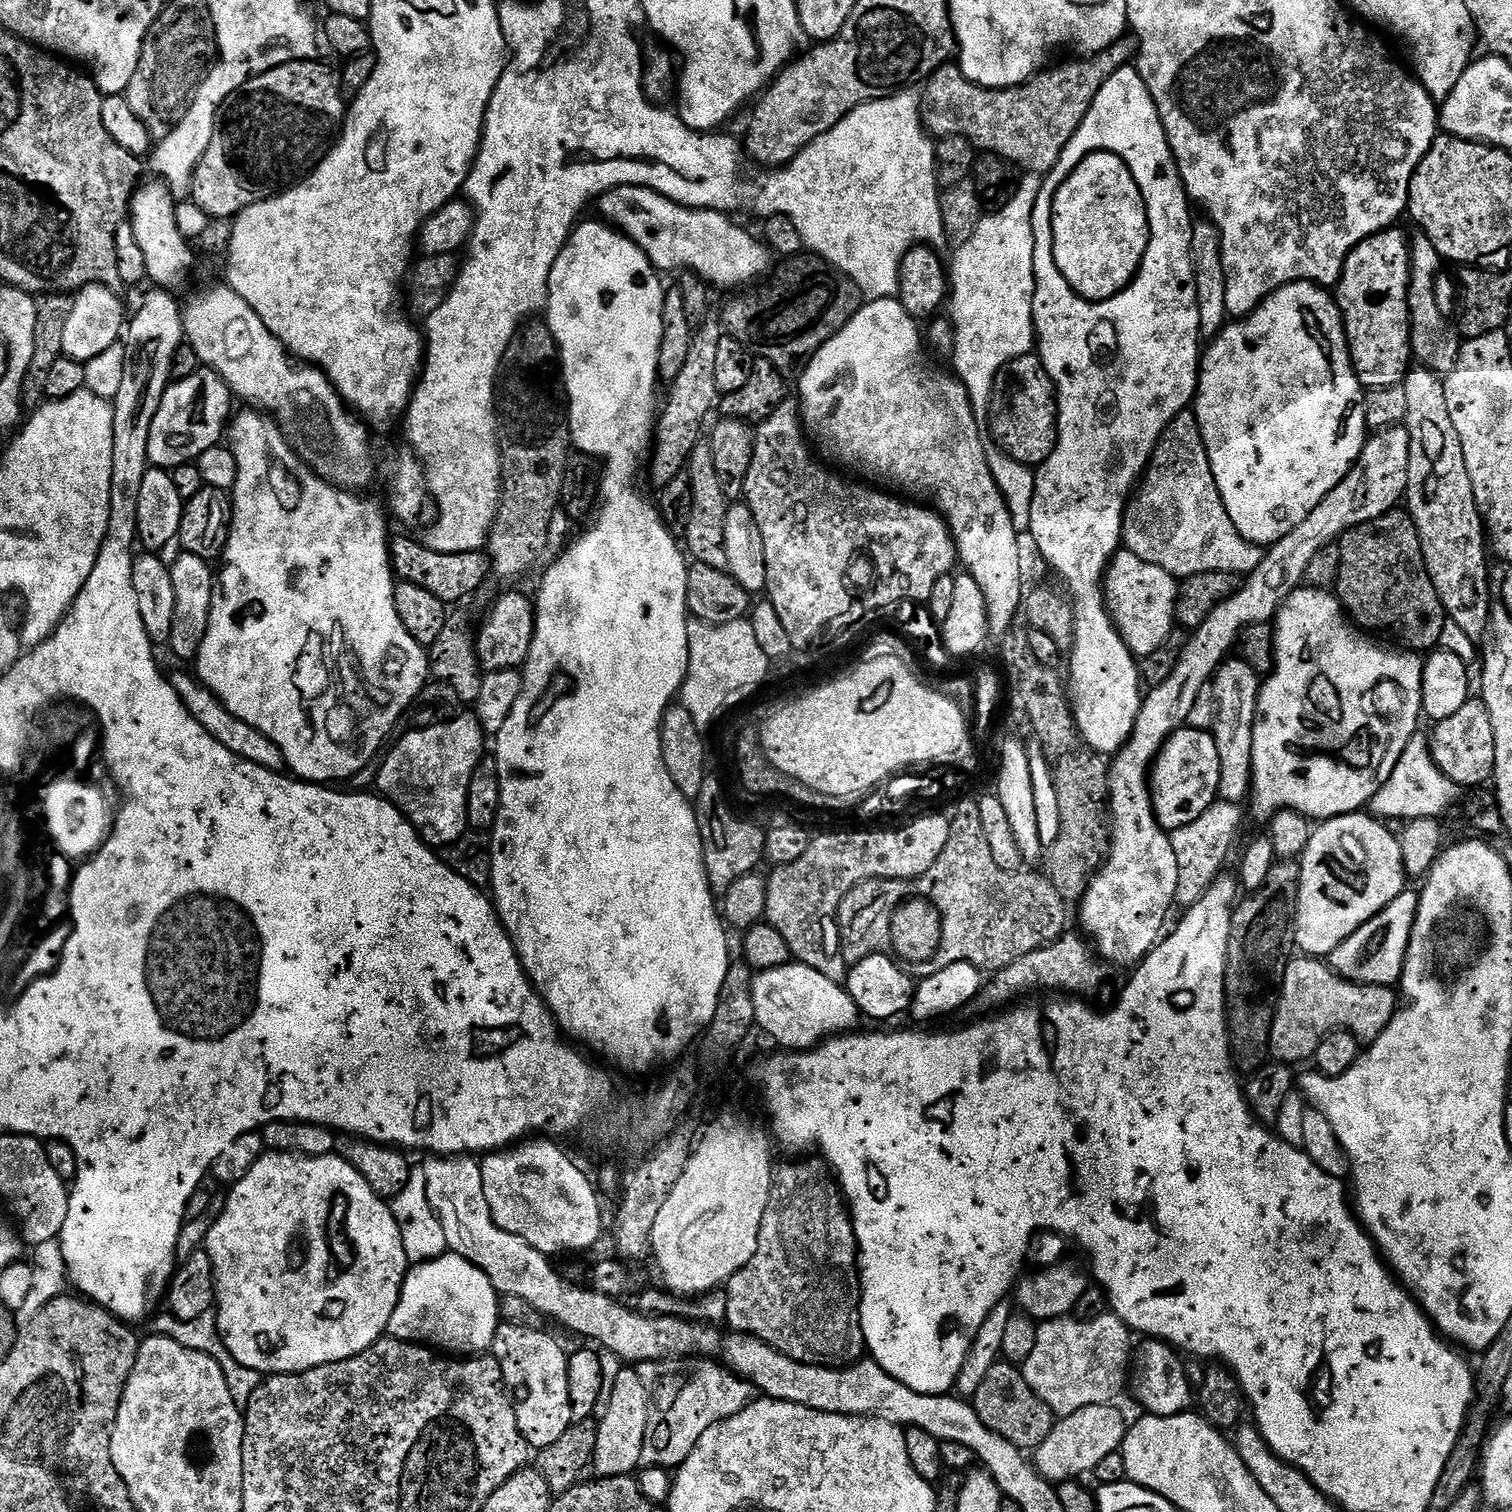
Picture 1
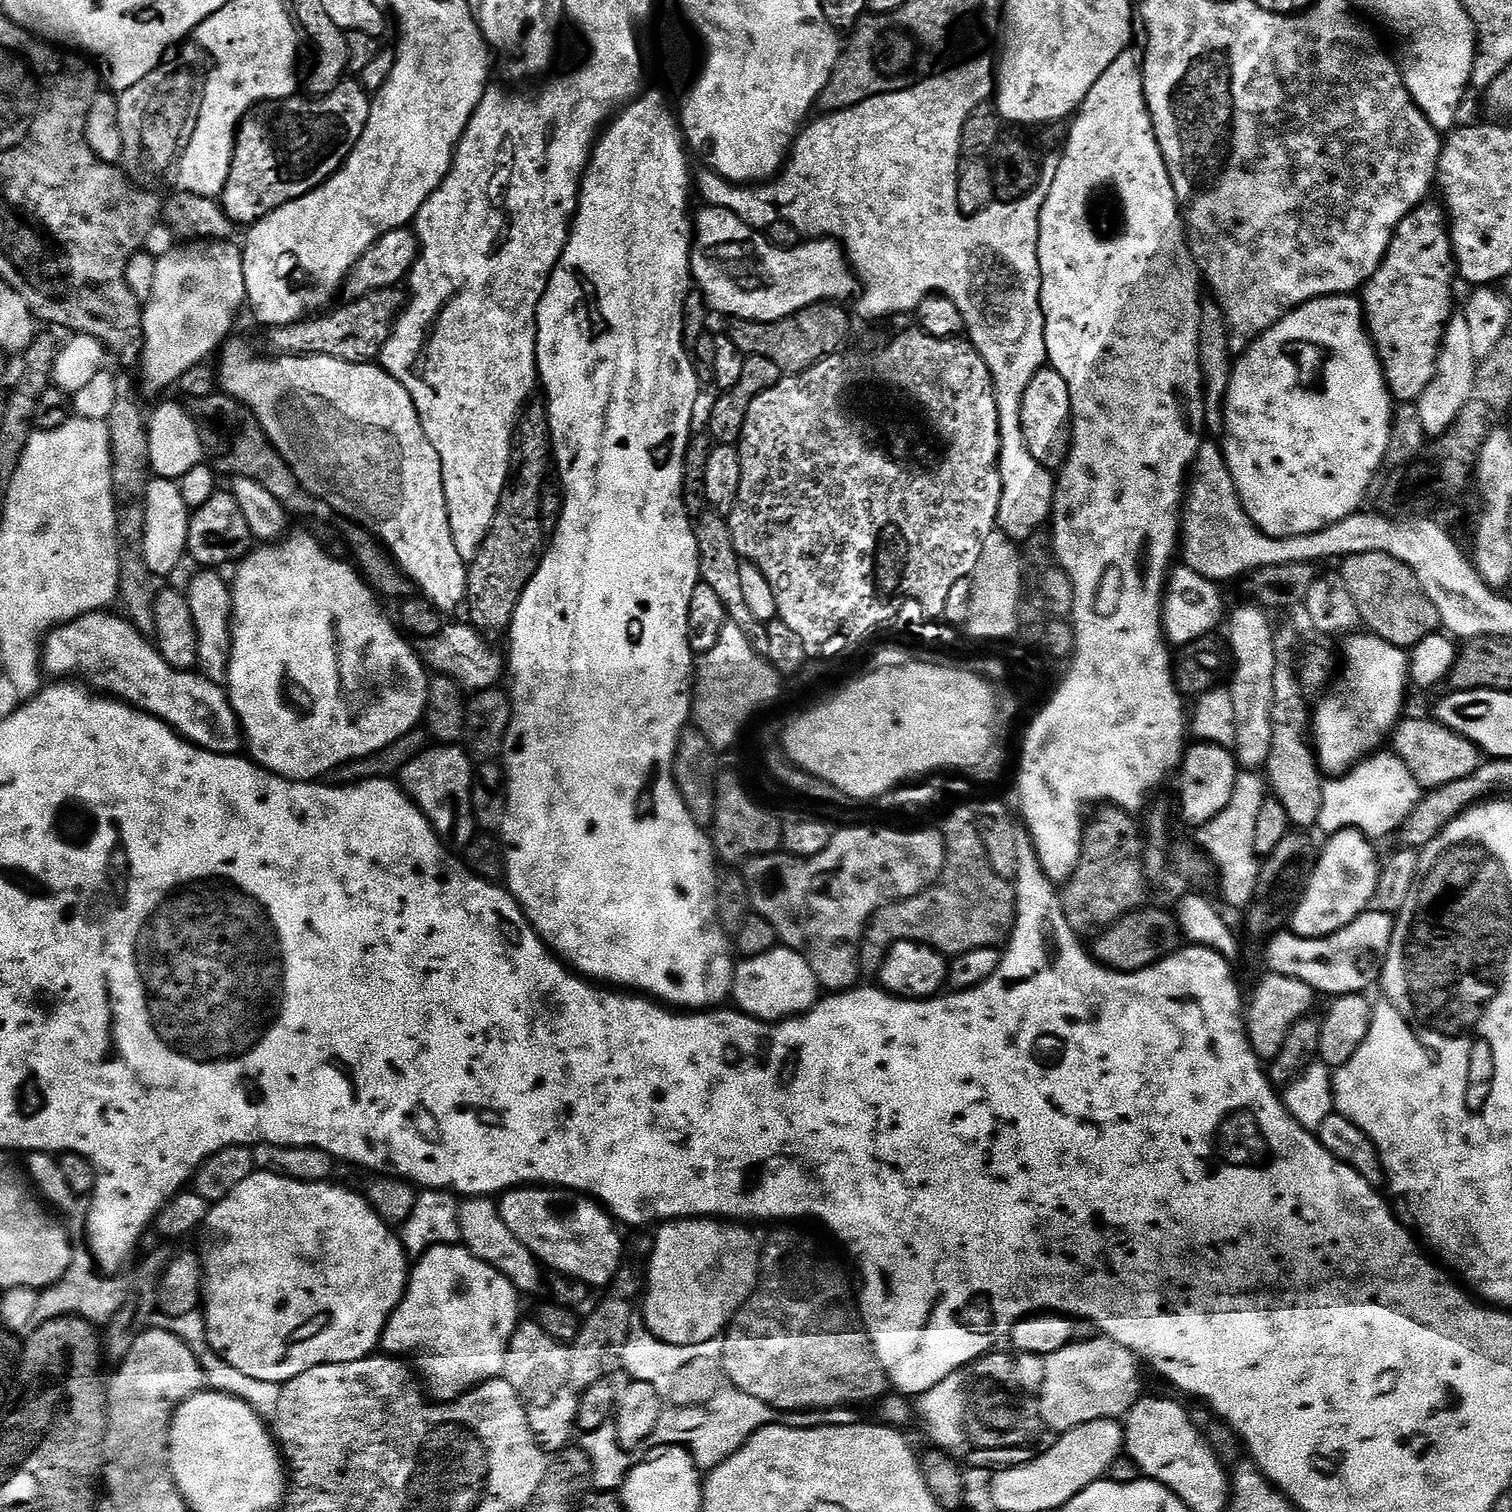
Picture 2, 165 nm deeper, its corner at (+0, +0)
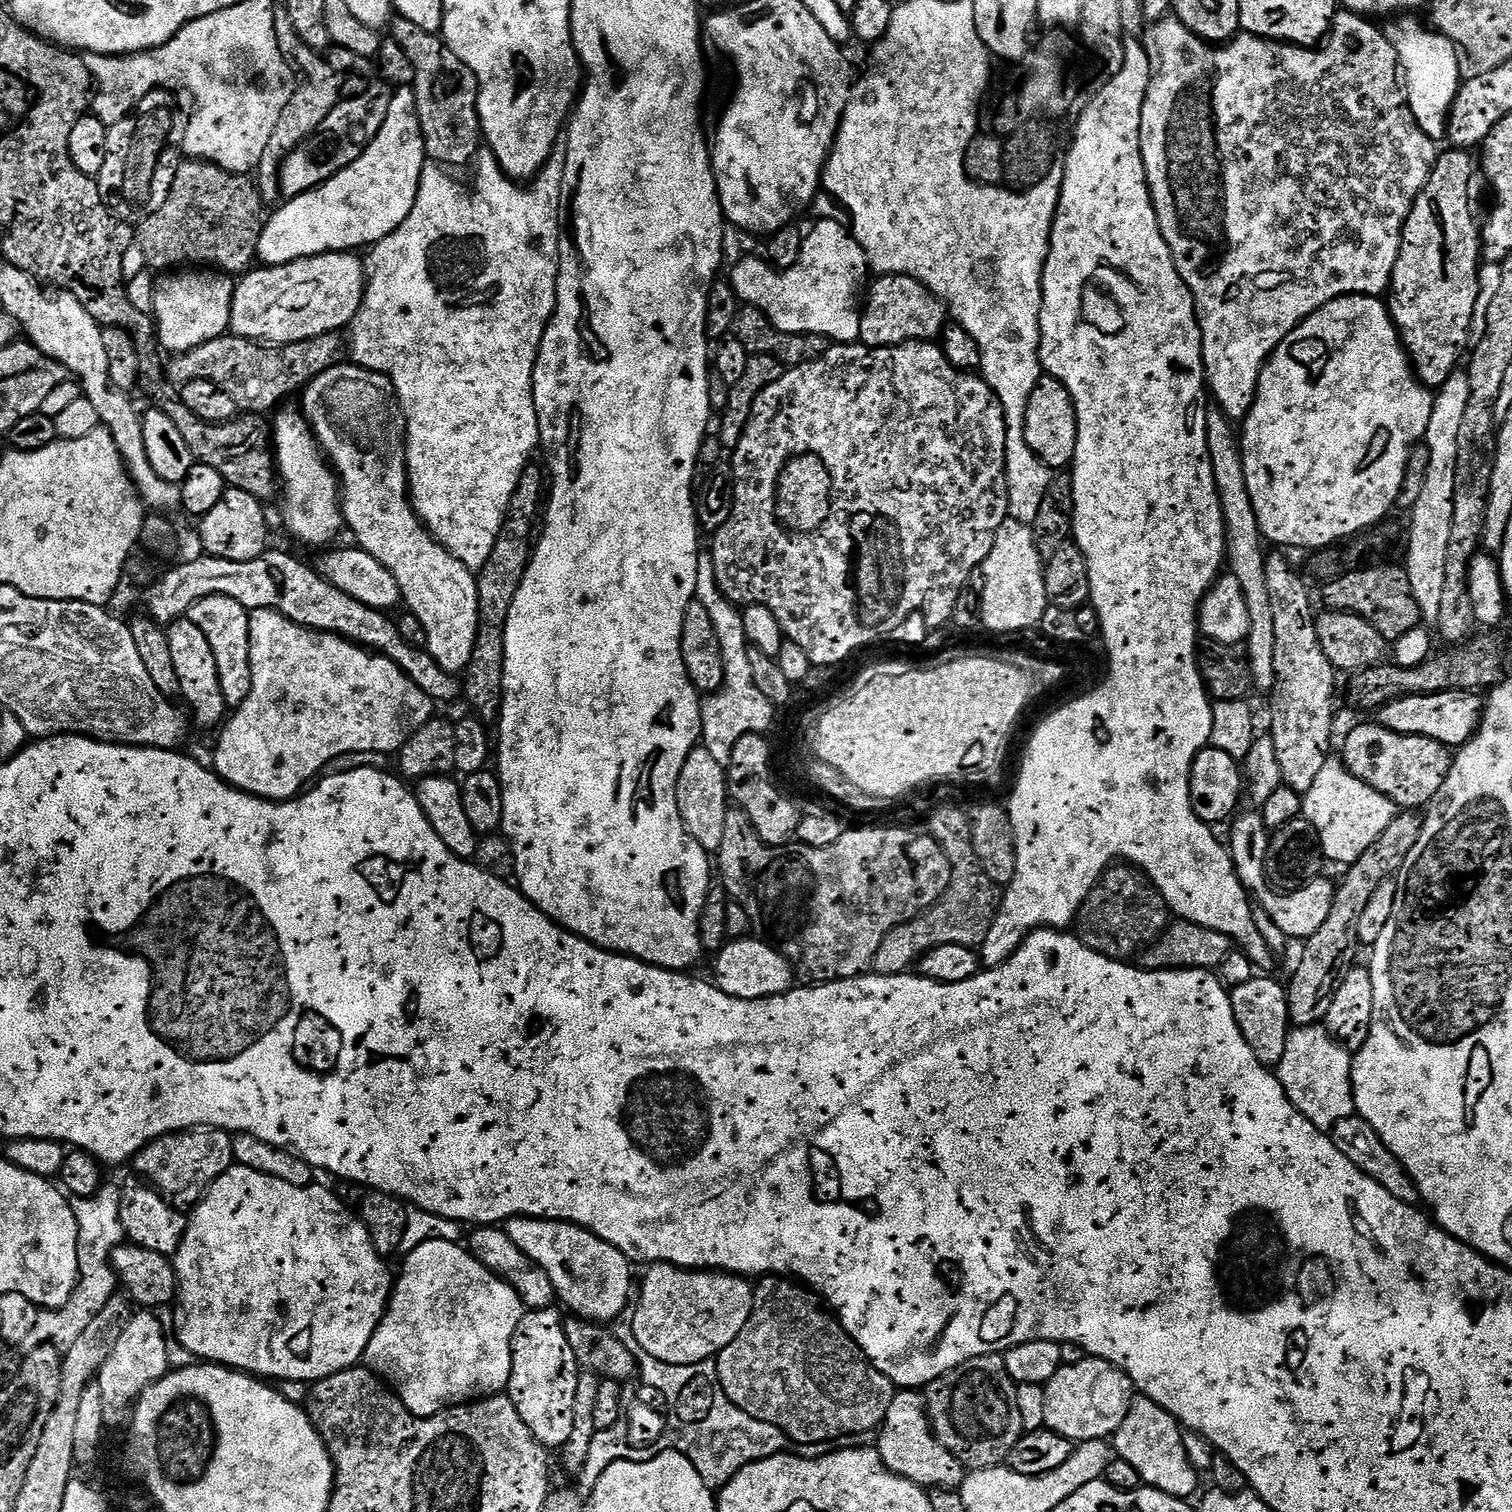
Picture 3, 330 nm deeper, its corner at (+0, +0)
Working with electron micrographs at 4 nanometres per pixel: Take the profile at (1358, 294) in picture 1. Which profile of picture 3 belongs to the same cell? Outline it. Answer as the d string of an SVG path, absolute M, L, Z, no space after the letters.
M1447 150L1441 151L1436 157L1435 164L1432 165L1432 173L1428 175L1426 186L1418 194L1418 198L1414 202L1414 206L1410 210L1410 214L1404 223L1402 230L1402 238L1400 239L1400 253L1398 254L1398 262L1394 266L1394 274L1392 275L1392 283L1390 291L1386 296L1386 303L1389 312L1392 313L1392 320L1396 323L1396 330L1400 333L1400 343L1404 346L1404 351L1408 353L1409 361L1416 373L1417 380L1429 390L1439 390L1446 382L1446 378L1450 378L1453 372L1457 371L1456 364L1469 351L1470 341L1472 340L1472 319L1474 318L1474 306L1478 302L1478 290L1480 289L1480 269L1482 267L1482 245L1480 243L1481 229L1478 227L1478 220L1472 217L1472 164L1474 168L1474 160L1472 160L1467 151L1464 150Z

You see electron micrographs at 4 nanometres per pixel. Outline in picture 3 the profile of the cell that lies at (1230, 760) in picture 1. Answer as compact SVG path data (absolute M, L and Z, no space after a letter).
M1212 410L1206 418L1206 446L1210 450L1210 462L1214 466L1216 493L1222 506L1224 519L1224 546L1226 568L1238 578L1242 594L1246 594L1246 606L1250 610L1250 634L1246 641L1246 659L1252 672L1255 691L1271 693L1274 674L1274 614L1270 607L1270 593L1266 590L1266 541L1260 534L1258 518L1254 514L1254 502L1250 502L1250 490L1246 490L1246 470L1242 466L1240 438L1233 421L1223 412Z

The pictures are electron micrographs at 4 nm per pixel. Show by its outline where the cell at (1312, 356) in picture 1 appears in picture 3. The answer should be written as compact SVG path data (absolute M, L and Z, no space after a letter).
M1343 296L1322 306L1313 316L1308 316L1273 350L1256 387L1256 397L1239 433L1242 466L1246 470L1246 490L1250 490L1250 502L1254 502L1254 514L1258 518L1260 534L1269 545L1288 548L1312 548L1325 550L1336 546L1347 536L1365 533L1379 525L1388 511L1396 508L1398 494L1404 488L1406 462L1412 447L1421 443L1430 426L1433 393L1416 378L1408 353L1400 343L1400 333L1392 320L1388 305L1378 296Z

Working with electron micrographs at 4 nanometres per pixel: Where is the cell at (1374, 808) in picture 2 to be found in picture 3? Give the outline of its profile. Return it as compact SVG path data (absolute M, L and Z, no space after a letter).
M1340 758L1328 759L1314 786L1310 786L1310 790L1302 796L1302 816L1312 823L1318 834L1323 859L1333 860L1341 866L1362 858L1397 814L1397 806L1389 796L1374 790L1349 772Z

